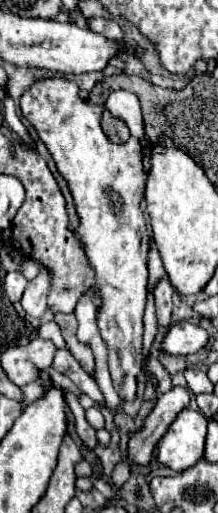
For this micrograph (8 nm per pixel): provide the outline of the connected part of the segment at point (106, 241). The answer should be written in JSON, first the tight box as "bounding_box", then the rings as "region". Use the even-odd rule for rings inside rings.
{"bounding_box":[21,77,149,401],"region":[[[51,77],[51,79],[39,79],[39,81],[35,81],[23,95],[21,95],[21,113],[23,113],[23,117],[33,125],[33,129],[37,131],[37,135],[39,135],[39,139],[47,145],[47,149],[49,149],[49,153],[51,153],[51,157],[53,157],[53,161],[55,161],[55,165],[57,165],[57,169],[59,169],[59,173],[65,177],[65,181],[67,181],[67,185],[69,185],[69,189],[71,189],[71,195],[73,195],[73,199],[75,199],[75,207],[77,207],[77,215],[79,215],[79,221],[81,221],[81,225],[79,225],[79,229],[75,231],[77,235],[79,235],[79,239],[83,239],[83,245],[87,247],[87,257],[91,259],[91,265],[95,267],[95,277],[97,277],[97,285],[99,285],[99,299],[101,299],[101,311],[99,311],[99,319],[97,319],[97,325],[99,325],[99,333],[101,333],[101,337],[103,337],[103,341],[107,343],[107,349],[109,349],[109,371],[111,371],[111,379],[113,379],[113,387],[115,387],[115,391],[119,393],[119,397],[123,397],[123,401],[131,401],[131,399],[135,399],[135,379],[137,379],[137,375],[139,375],[139,371],[141,371],[141,337],[143,337],[143,309],[145,309],[145,303],[147,303],[147,251],[149,251],[149,229],[147,229],[147,221],[145,221],[145,217],[143,217],[143,213],[141,213],[141,201],[143,201],[143,197],[145,197],[145,183],[147,183],[147,175],[149,175],[149,161],[147,161],[147,167],[145,167],[145,163],[143,163],[143,155],[145,155],[145,149],[143,149],[143,145],[141,145],[141,139],[139,139],[139,143],[137,141],[129,141],[129,143],[123,143],[123,145],[115,145],[115,143],[111,143],[109,139],[107,139],[107,135],[103,133],[103,129],[101,129],[101,113],[103,113],[103,107],[95,107],[95,105],[91,105],[89,101],[85,101],[85,99],[81,99],[81,95],[79,95],[79,87],[77,87],[77,83],[73,83],[73,81],[69,81],[69,79],[55,79],[55,77]]]}

